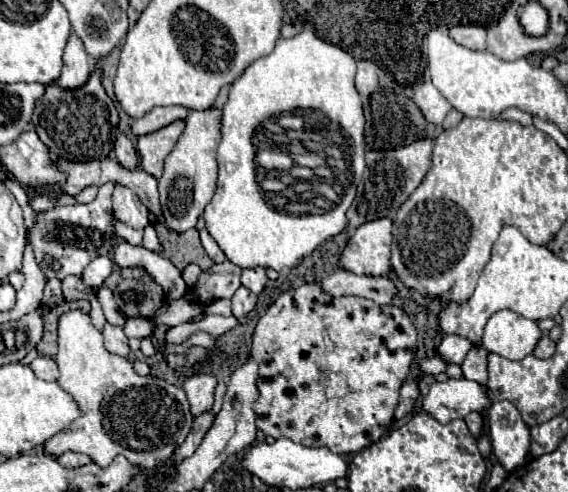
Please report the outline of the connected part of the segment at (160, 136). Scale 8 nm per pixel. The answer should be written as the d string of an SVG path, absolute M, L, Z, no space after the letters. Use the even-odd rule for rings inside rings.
M175 120L169 126L159 128L157 132L141 136L137 142L141 168L151 176L159 178L163 174L163 162L169 156L169 152L175 148L183 130L185 130L185 120Z

